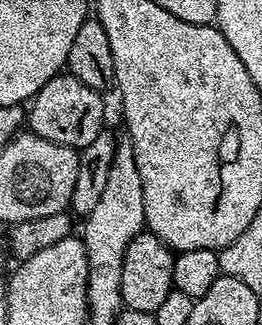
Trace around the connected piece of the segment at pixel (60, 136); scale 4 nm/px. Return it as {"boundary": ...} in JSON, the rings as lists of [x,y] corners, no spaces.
{"boundary":[[[68,74],[55,75],[28,101],[28,131],[59,146],[78,150],[91,146],[106,127],[105,98],[102,93],[91,90],[91,86],[83,86],[79,78]]]}

